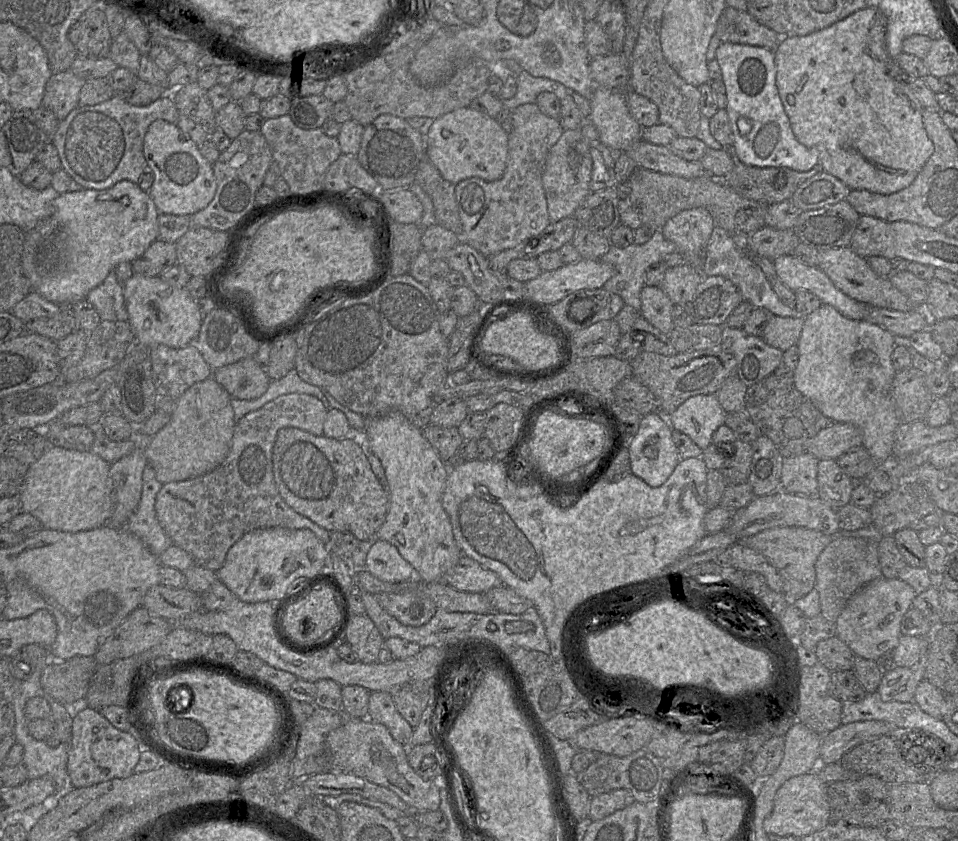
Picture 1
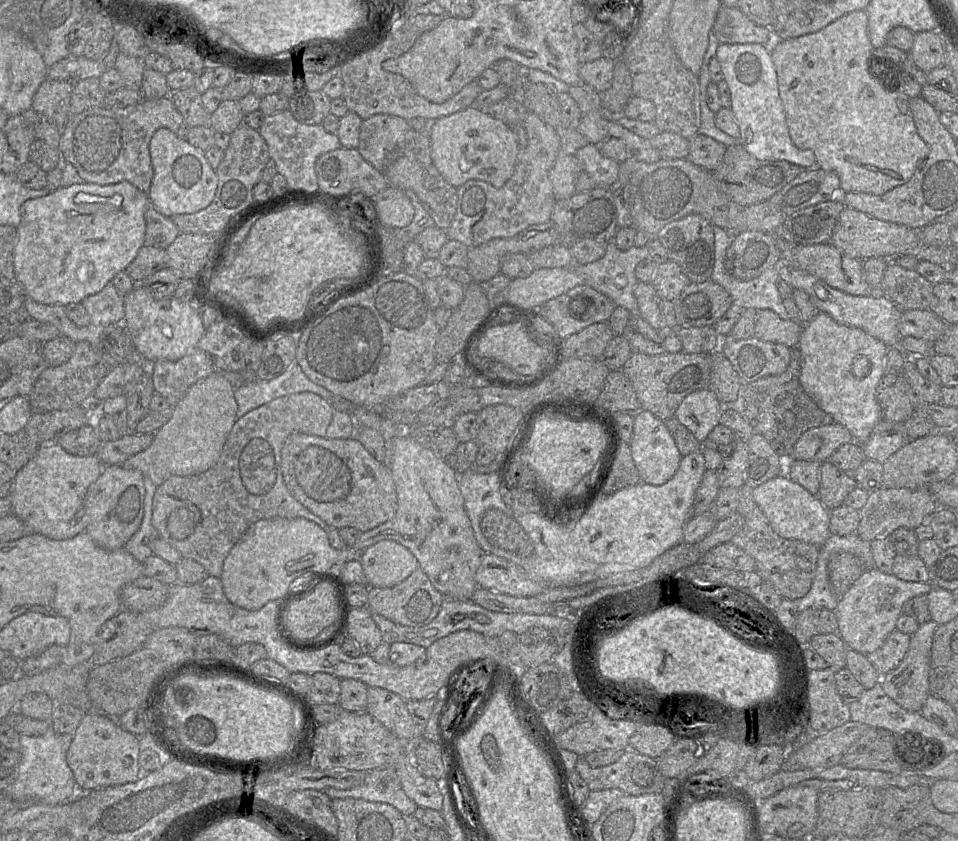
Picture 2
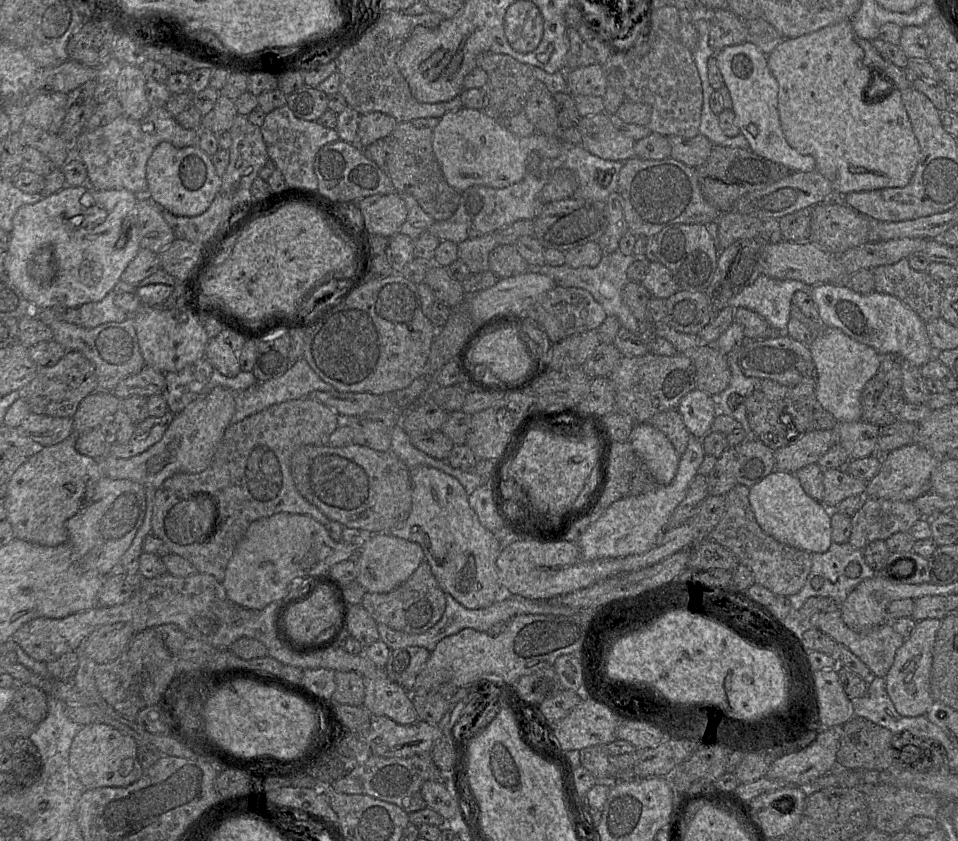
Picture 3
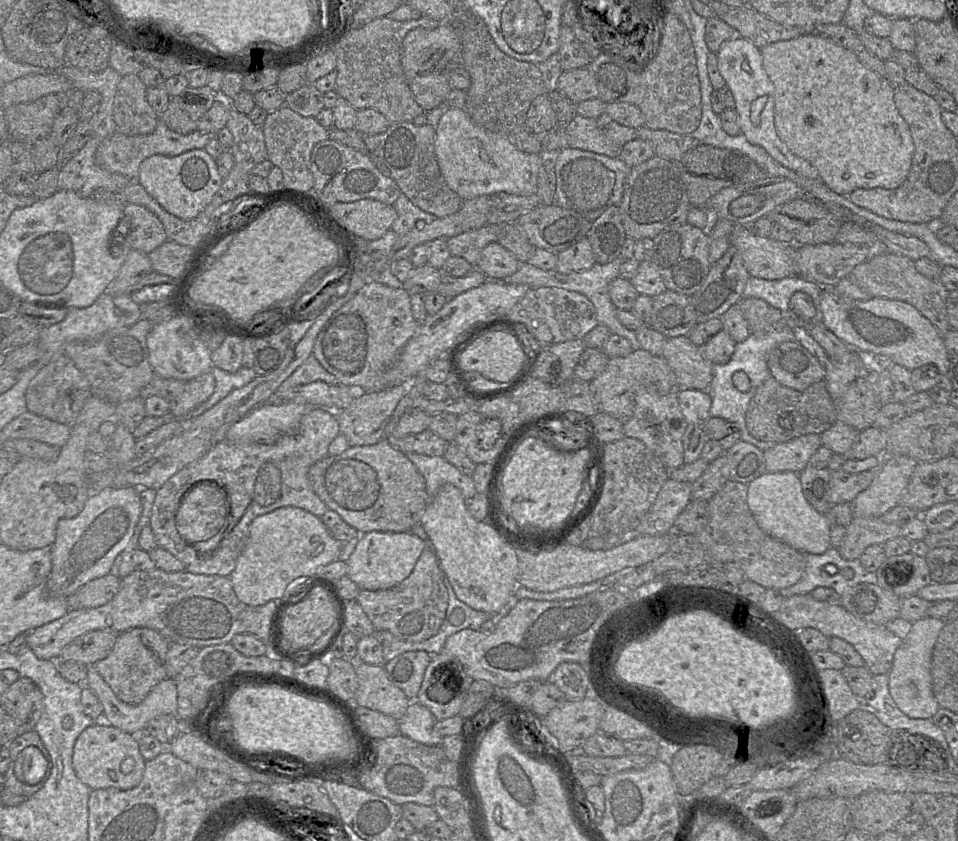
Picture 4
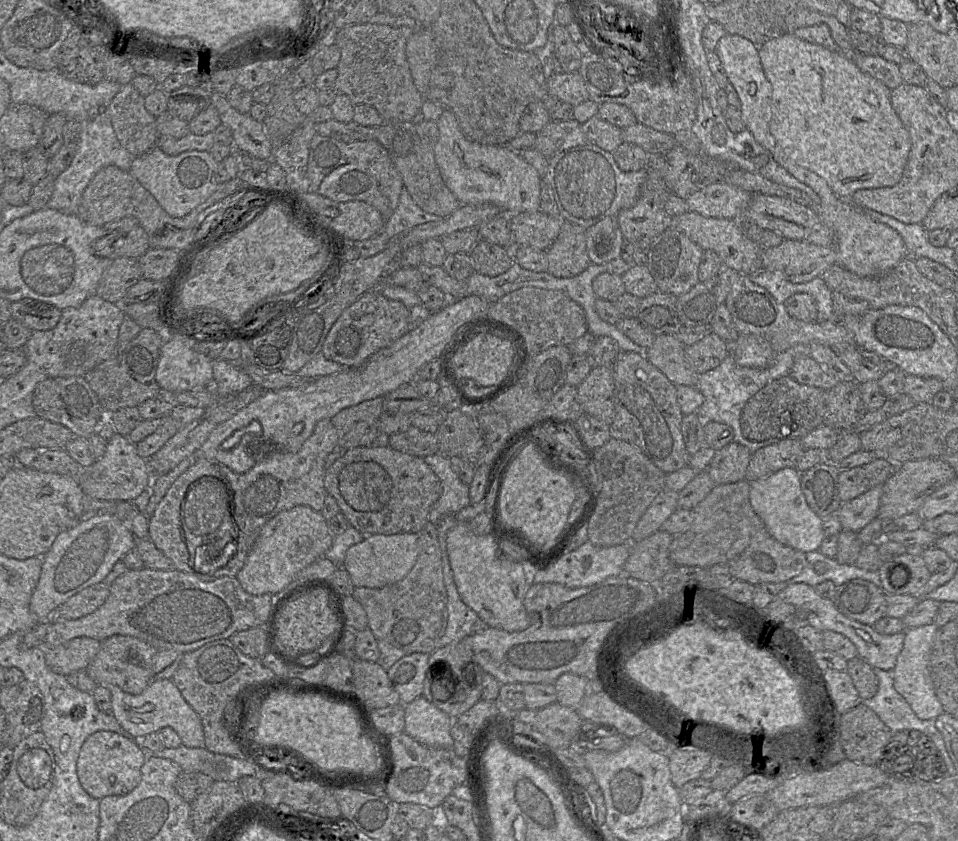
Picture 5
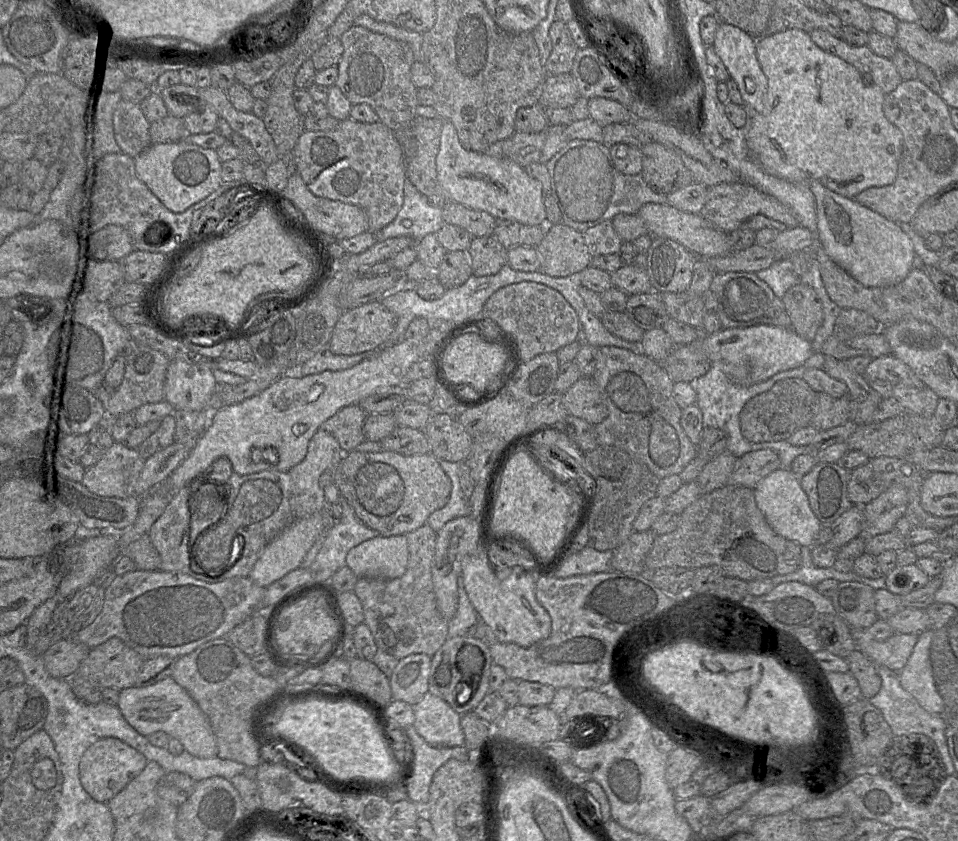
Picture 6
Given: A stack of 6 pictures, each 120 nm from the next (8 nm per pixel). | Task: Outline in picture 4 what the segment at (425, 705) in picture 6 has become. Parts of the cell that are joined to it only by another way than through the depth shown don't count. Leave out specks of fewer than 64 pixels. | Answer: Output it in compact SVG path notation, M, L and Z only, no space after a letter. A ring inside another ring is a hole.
M412 701L398 721L400 734L424 745L441 745L442 737L434 729L437 720L420 703Z

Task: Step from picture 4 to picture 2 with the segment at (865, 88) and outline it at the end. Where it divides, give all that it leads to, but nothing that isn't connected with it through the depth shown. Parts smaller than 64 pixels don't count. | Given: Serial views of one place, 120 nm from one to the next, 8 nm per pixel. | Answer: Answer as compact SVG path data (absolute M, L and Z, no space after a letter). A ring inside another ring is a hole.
M865 10L849 12L815 33L774 40L770 45L790 138L797 148L814 152L820 169L838 175L840 193L882 195L908 182L919 162L929 154L929 146L917 132L909 97L897 91L896 86L892 91L886 90L881 82L882 73L871 67L873 54Z

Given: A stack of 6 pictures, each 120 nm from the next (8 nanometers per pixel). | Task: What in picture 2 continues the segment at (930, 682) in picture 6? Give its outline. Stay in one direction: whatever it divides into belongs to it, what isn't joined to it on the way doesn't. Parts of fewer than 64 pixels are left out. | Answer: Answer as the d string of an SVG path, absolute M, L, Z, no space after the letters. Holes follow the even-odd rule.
M932 620L921 624L911 636L910 645L900 665L881 677L880 683L885 693L902 708L911 712L920 712L930 695L929 672L931 649L934 633L939 625Z

